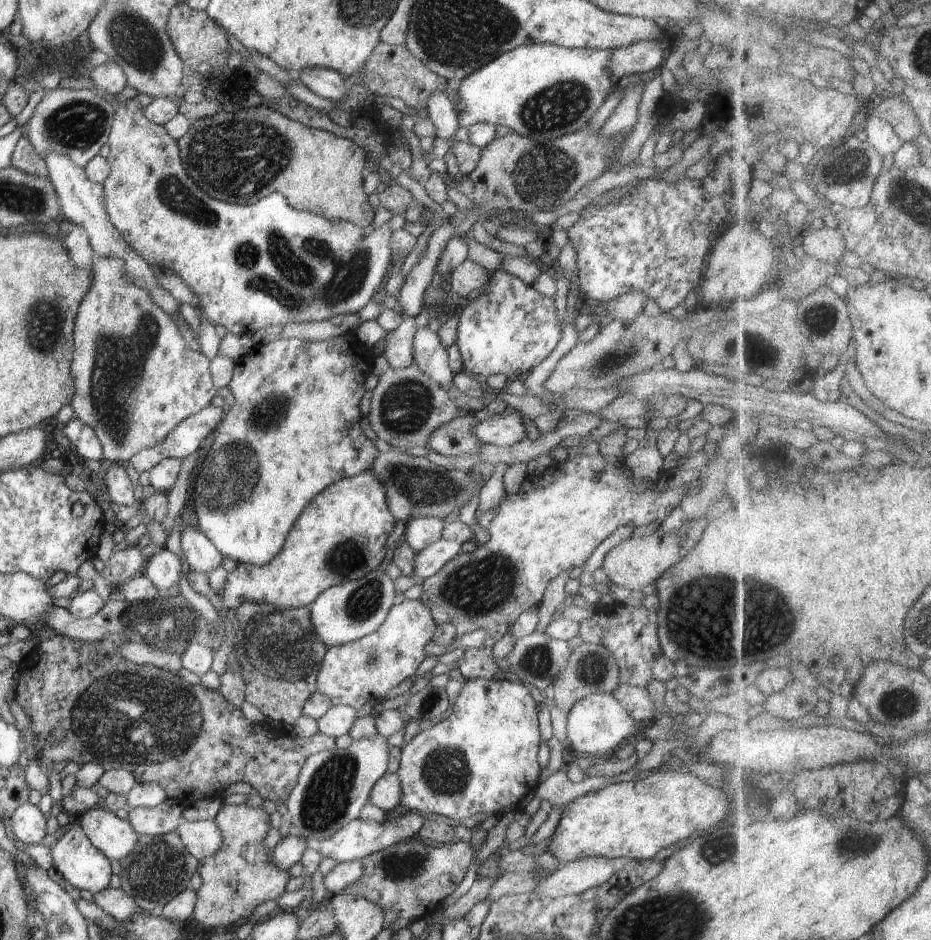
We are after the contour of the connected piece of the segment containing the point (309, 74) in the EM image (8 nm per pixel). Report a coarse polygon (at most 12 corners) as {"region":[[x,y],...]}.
{"region":[[304,68],[297,75],[321,98],[342,100],[351,91],[334,70]]}

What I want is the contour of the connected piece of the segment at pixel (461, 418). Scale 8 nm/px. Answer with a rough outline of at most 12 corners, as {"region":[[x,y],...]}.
{"region":[[458,415],[428,436],[426,448],[448,457],[478,452],[480,416]]}

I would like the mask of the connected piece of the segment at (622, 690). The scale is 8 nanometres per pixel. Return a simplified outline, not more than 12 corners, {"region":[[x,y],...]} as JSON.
{"region":[[619,685],[612,698],[639,723],[654,721],[647,687]]}

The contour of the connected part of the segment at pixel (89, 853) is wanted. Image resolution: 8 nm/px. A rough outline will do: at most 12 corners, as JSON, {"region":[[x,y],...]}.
{"region":[[74,820],[51,848],[54,869],[94,895],[110,886],[111,860]]}

